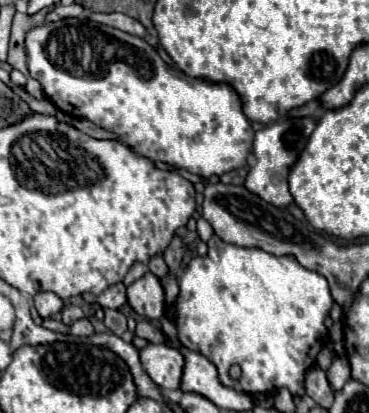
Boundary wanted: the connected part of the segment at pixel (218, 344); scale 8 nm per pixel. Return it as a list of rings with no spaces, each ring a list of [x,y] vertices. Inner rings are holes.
[[[213,235],[209,239],[209,253],[207,257],[195,257],[191,259],[191,263],[185,267],[183,275],[179,277],[179,287],[181,287],[181,293],[177,297],[177,303],[175,303],[175,311],[177,311],[177,317],[175,317],[175,325],[177,325],[177,331],[179,331],[179,339],[183,341],[183,345],[187,345],[191,351],[197,351],[197,353],[203,353],[209,361],[215,363],[217,371],[219,371],[219,381],[227,387],[233,387],[237,391],[243,391],[243,393],[269,393],[269,395],[275,395],[281,387],[287,387],[291,391],[293,397],[301,397],[305,393],[303,389],[303,381],[305,381],[305,373],[307,369],[315,363],[315,357],[317,353],[321,351],[321,347],[325,345],[325,337],[327,337],[327,327],[325,327],[325,319],[329,317],[329,311],[333,307],[333,297],[331,297],[331,291],[329,291],[329,285],[327,285],[327,279],[315,271],[309,271],[305,267],[301,267],[293,257],[285,255],[285,257],[275,257],[263,249],[245,249],[245,247],[237,247],[237,245],[231,245],[231,243],[225,243],[221,241],[217,235]],[[233,363],[239,363],[241,365],[241,377],[239,379],[233,379],[229,375],[229,367]]]

